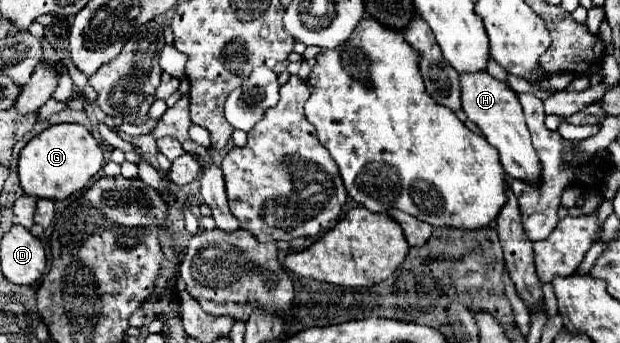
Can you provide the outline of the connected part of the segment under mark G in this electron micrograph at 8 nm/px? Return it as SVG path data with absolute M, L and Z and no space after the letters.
M55 124L27 142L19 156L19 180L25 194L47 200L65 200L83 190L103 166L103 150L81 124Z

